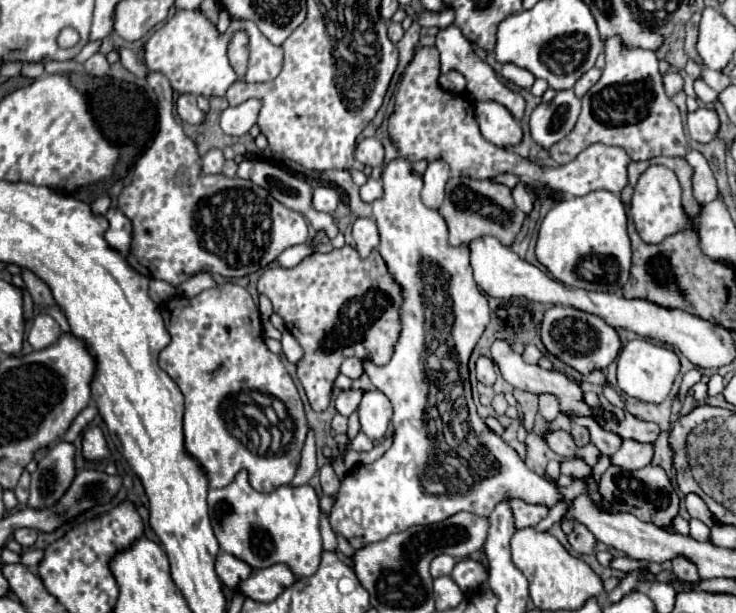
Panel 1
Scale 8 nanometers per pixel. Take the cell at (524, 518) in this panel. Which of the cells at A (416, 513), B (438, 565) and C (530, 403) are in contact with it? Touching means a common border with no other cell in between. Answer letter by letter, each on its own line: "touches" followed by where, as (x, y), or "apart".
A: touches (530, 502)
B: apart
C: apart

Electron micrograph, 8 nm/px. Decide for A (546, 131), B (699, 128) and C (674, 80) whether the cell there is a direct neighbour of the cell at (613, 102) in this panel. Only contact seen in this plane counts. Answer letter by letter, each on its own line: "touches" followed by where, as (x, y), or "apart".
A: touches (572, 129)
B: touches (686, 131)
C: touches (664, 89)

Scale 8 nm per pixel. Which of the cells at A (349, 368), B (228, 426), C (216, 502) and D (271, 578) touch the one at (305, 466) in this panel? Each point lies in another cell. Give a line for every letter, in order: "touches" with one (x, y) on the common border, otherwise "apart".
A: apart
B: touches (300, 456)
C: touches (299, 484)
D: apart

